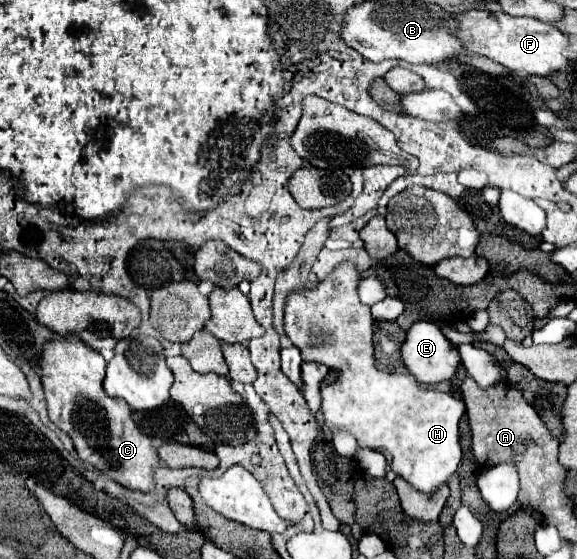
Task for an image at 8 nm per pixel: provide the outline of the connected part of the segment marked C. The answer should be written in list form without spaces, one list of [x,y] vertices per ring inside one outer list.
[[[55,334],[45,346],[39,360],[41,384],[45,390],[49,418],[61,430],[65,430],[81,456],[81,460],[107,472],[115,482],[141,492],[153,492],[153,472],[157,450],[133,422],[131,410],[125,400],[113,400],[103,390],[105,360],[93,348],[87,348],[79,336]]]

